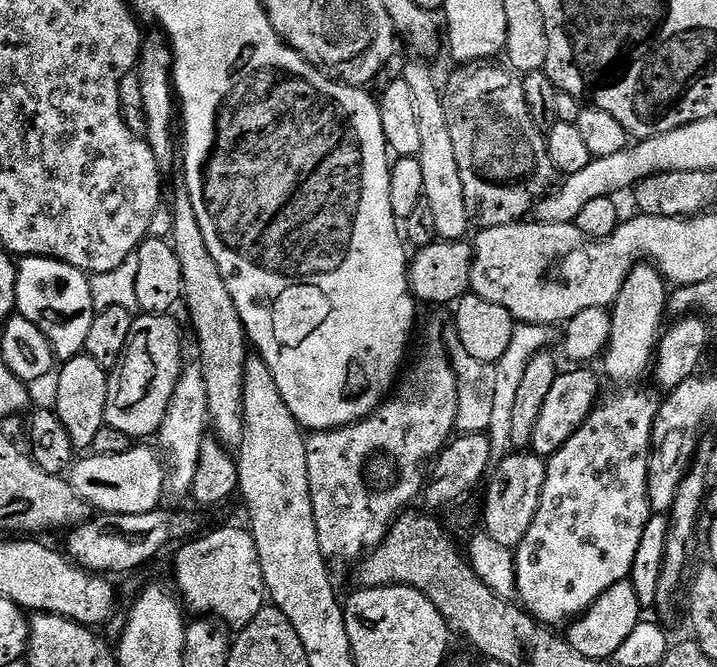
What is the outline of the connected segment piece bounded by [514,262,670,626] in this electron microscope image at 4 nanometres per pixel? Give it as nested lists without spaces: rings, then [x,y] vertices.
[[[641,262],[632,267],[630,274],[626,278],[626,282],[622,286],[622,290],[618,294],[615,304],[613,304],[610,309],[612,314],[612,329],[610,330],[608,346],[605,348],[602,357],[604,372],[608,375],[609,382],[612,383],[616,389],[614,389],[609,396],[607,393],[607,395],[597,403],[592,413],[586,418],[586,422],[582,422],[582,426],[557,450],[557,452],[555,452],[555,454],[553,454],[553,456],[547,457],[546,463],[548,469],[546,470],[546,482],[542,486],[542,494],[538,502],[538,514],[534,514],[534,522],[530,522],[530,530],[526,530],[526,538],[522,538],[522,542],[514,550],[516,558],[516,583],[514,585],[514,591],[520,595],[518,600],[524,611],[530,613],[534,619],[545,626],[557,626],[556,624],[560,623],[563,625],[569,618],[575,618],[583,614],[599,596],[606,594],[606,590],[610,590],[610,586],[614,586],[618,582],[628,580],[629,577],[631,577],[632,567],[634,566],[634,554],[638,554],[638,542],[642,542],[642,530],[646,530],[646,522],[650,515],[650,505],[648,502],[648,467],[650,466],[650,458],[652,457],[653,449],[652,431],[654,430],[654,422],[656,421],[656,415],[660,409],[661,402],[661,397],[659,395],[655,396],[650,389],[636,387],[638,387],[647,376],[649,379],[650,373],[653,371],[656,350],[660,342],[662,329],[666,324],[669,291],[669,285],[653,264]]]

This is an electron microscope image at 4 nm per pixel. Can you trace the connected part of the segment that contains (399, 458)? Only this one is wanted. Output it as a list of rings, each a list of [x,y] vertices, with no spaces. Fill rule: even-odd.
[[[432,328],[425,334],[416,352],[416,361],[410,368],[411,364],[399,377],[388,399],[366,419],[330,432],[312,432],[307,437],[306,470],[310,478],[310,502],[314,506],[314,522],[318,526],[318,546],[329,562],[359,561],[383,542],[397,516],[411,505],[408,503],[415,496],[417,499],[421,495],[426,484],[426,465],[435,461],[457,431],[458,382],[440,328]]]

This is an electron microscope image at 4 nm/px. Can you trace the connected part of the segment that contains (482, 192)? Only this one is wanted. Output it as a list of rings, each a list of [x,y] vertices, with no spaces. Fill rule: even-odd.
[[[477,62],[467,66],[457,67],[456,73],[448,80],[448,88],[443,89],[442,99],[444,109],[446,110],[446,122],[450,130],[450,142],[454,142],[454,158],[458,162],[458,174],[462,174],[462,190],[464,191],[464,201],[466,202],[466,214],[469,221],[477,229],[493,228],[494,226],[506,226],[507,224],[515,224],[523,221],[524,216],[532,208],[535,200],[540,200],[552,188],[552,179],[557,179],[558,173],[556,167],[550,162],[550,154],[548,153],[548,142],[545,133],[534,122],[534,118],[530,118],[530,106],[526,106],[526,94],[524,93],[524,81],[515,71],[509,70],[507,67],[495,68],[492,62]]]

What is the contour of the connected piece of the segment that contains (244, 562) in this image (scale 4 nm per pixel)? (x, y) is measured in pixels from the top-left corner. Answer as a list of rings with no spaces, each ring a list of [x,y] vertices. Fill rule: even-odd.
[[[247,527],[216,528],[209,536],[200,534],[181,543],[176,550],[176,580],[188,595],[189,609],[192,607],[201,617],[215,618],[232,630],[250,626],[258,618],[269,594],[262,578],[262,562],[258,562],[258,546],[254,546]]]

